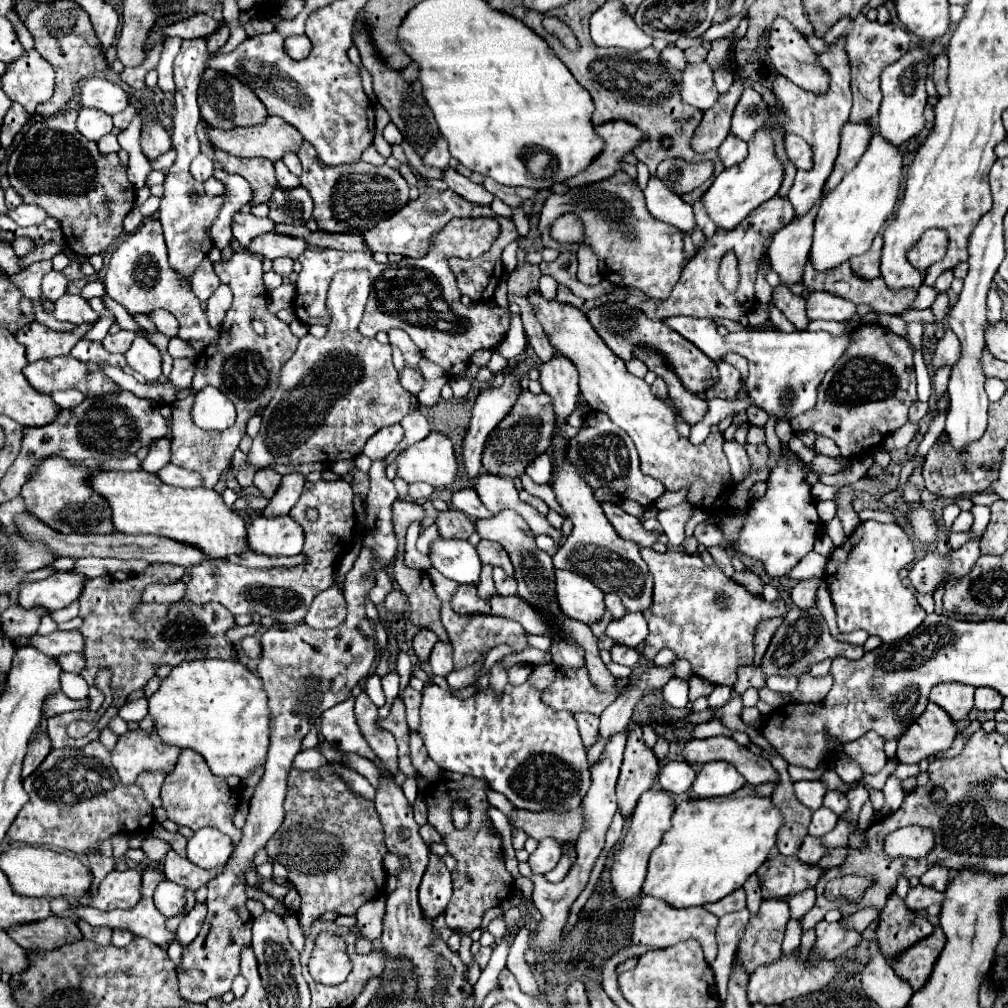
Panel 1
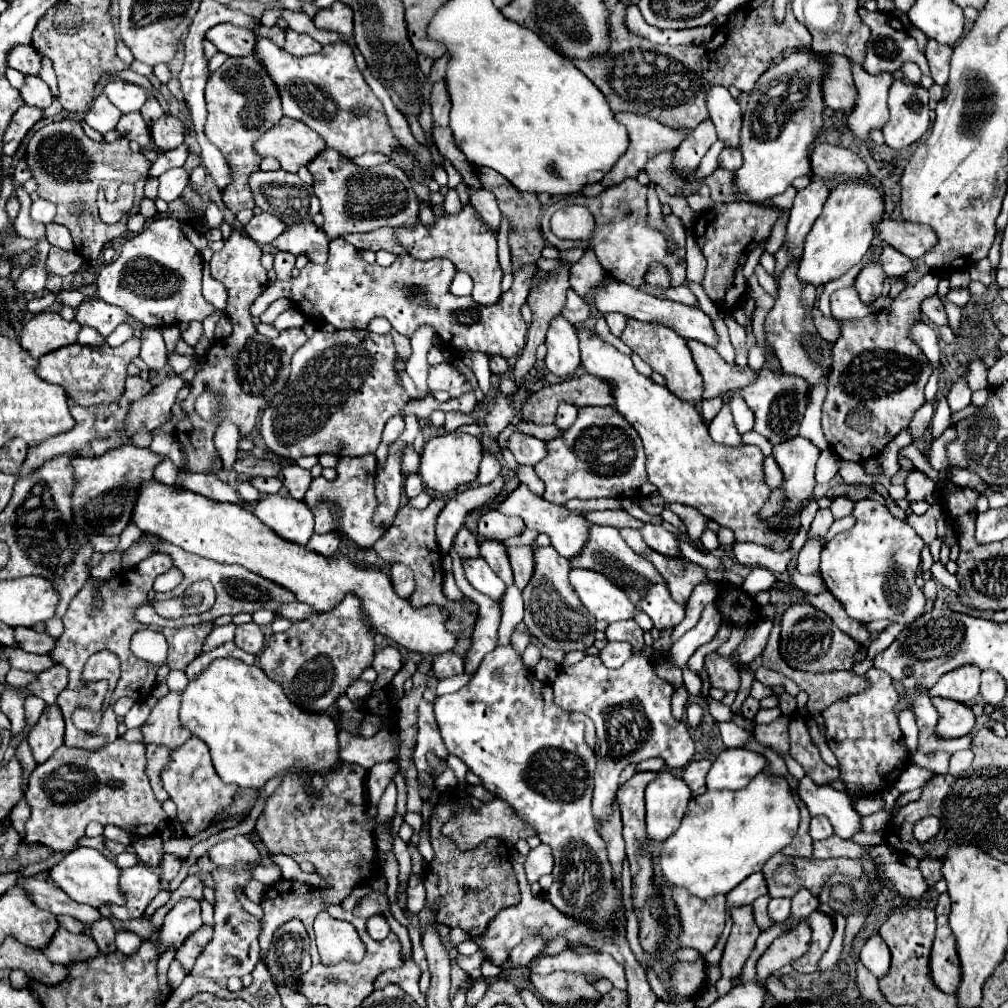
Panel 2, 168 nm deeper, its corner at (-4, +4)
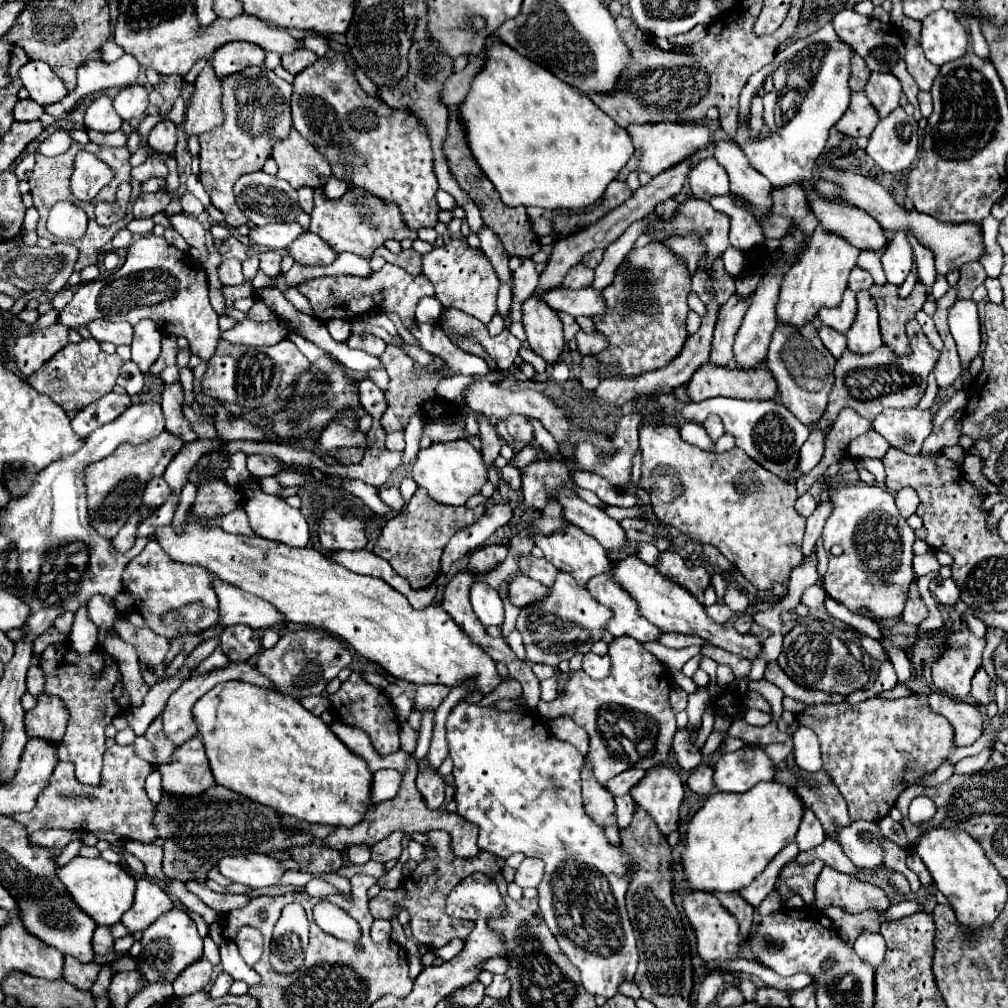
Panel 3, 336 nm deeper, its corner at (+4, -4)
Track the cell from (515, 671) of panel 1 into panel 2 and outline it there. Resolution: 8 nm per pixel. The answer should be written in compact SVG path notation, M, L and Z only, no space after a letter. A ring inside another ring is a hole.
M528 644L528 648L526 648L526 652L522 654L522 664L524 664L524 668L526 670L534 670L536 668L536 664L540 662L540 652L538 652L538 648L534 646L534 644Z

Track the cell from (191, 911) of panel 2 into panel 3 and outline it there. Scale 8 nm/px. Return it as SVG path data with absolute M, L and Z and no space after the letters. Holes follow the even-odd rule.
M174 908L172 912L164 914L156 920L144 934L142 934L142 952L138 956L140 972L148 982L162 982L172 984L188 964L202 960L202 938L198 936L194 920L184 912Z

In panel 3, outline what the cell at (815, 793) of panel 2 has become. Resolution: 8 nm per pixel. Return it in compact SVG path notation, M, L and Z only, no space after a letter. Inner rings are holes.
M856 820L848 828L838 830L838 842L844 854L860 870L876 872L884 868L884 836L876 822Z

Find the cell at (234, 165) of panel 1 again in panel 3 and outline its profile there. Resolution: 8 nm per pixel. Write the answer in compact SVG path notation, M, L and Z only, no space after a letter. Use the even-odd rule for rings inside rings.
M250 66L238 74L222 78L222 110L224 124L208 134L200 136L200 182L208 192L212 204L226 216L226 224L232 228L246 224L248 218L236 212L236 200L232 186L244 174L262 170L270 158L272 144L284 140L292 130L292 112L288 100L292 98L292 86L278 78L266 66Z

